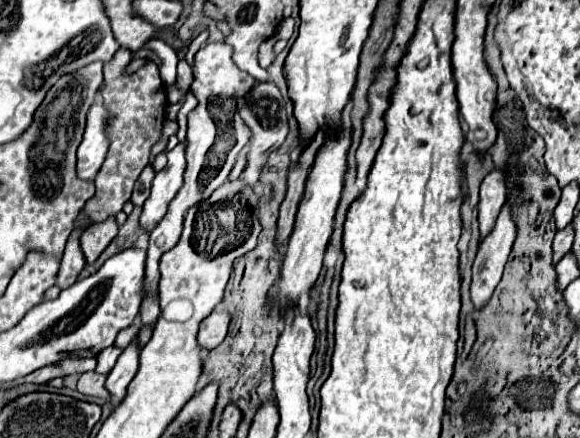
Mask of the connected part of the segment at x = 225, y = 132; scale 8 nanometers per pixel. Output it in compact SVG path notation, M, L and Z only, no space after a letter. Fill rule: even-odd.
M226 41L218 43L206 43L200 47L200 51L194 55L192 63L192 85L188 91L180 91L178 85L166 85L166 96L169 104L175 104L186 97L186 93L192 93L198 99L196 109L188 113L188 145L186 145L186 171L184 171L184 187L178 191L178 195L168 205L166 215L156 225L156 229L150 233L150 245L148 245L148 259L146 259L146 279L144 279L144 291L154 293L158 289L158 261L160 257L170 251L180 237L184 215L190 207L194 207L198 201L206 201L214 189L218 189L230 175L238 151L250 141L252 133L244 125L238 109L242 109L242 101L246 93L256 85L256 79L248 75L246 71L240 71L232 61L232 49Z

